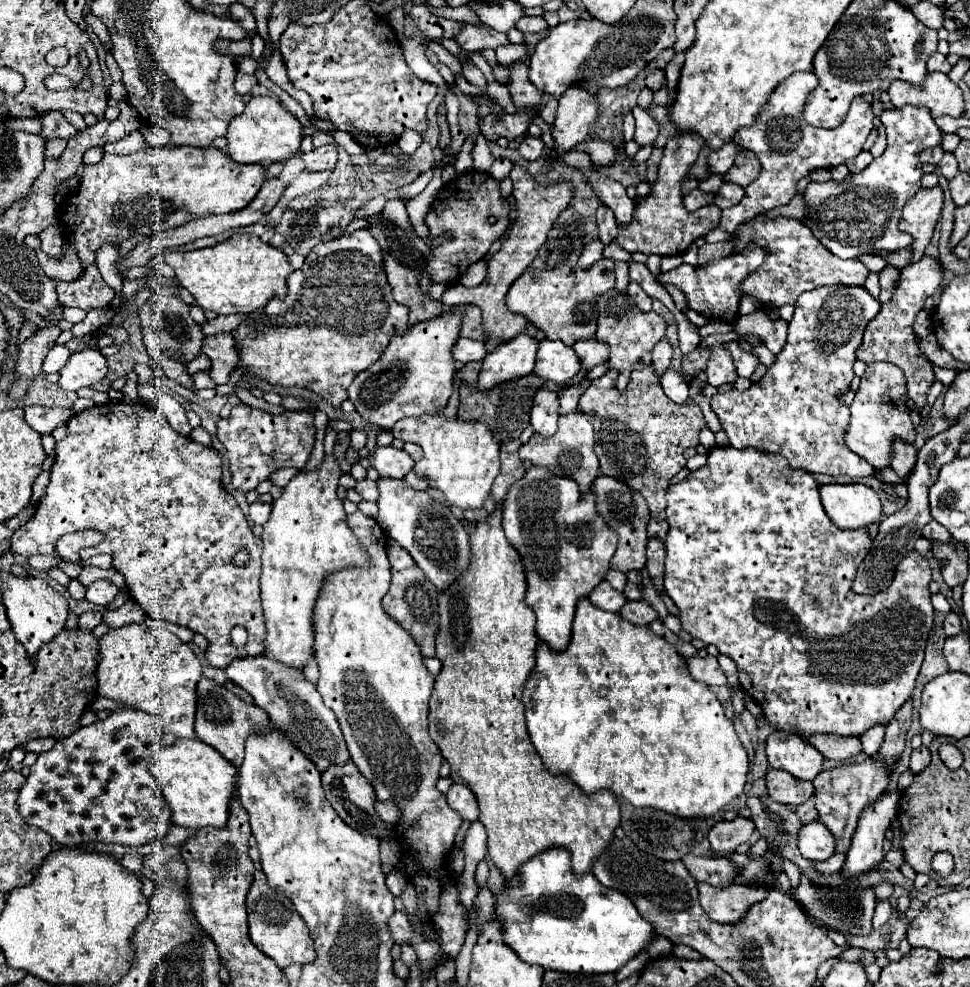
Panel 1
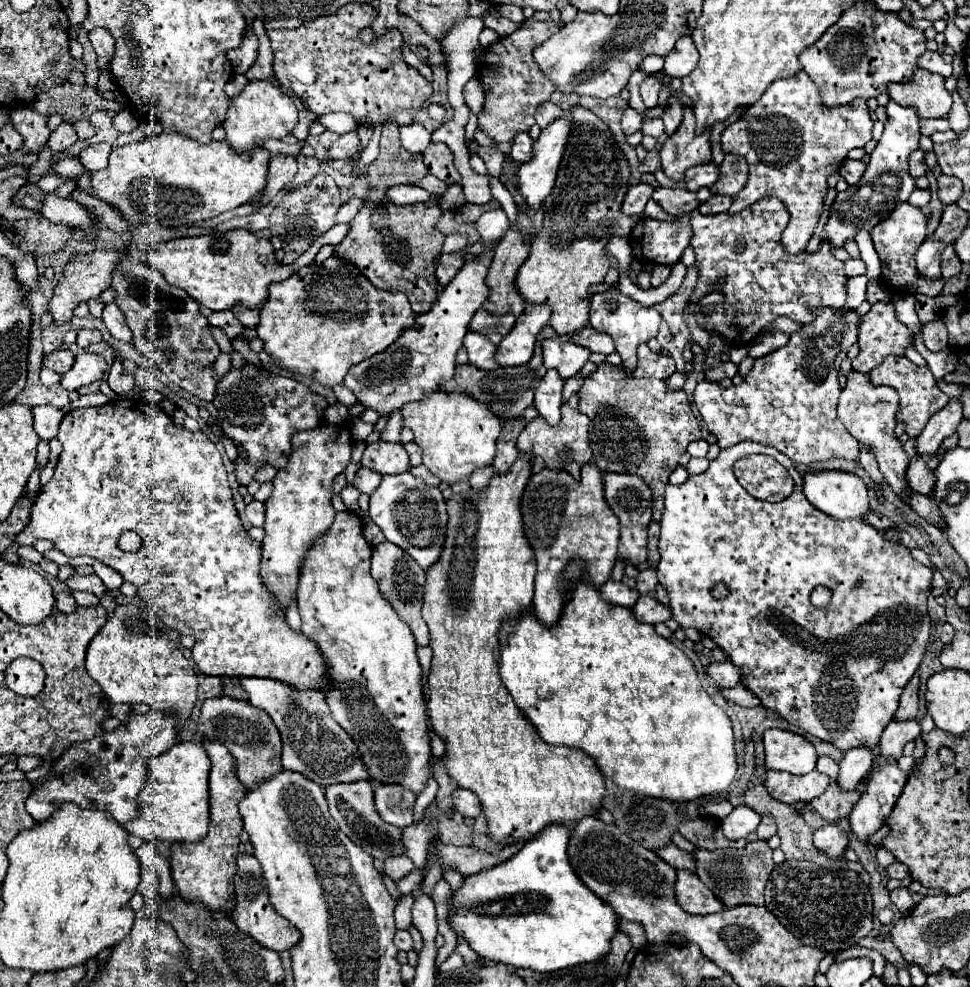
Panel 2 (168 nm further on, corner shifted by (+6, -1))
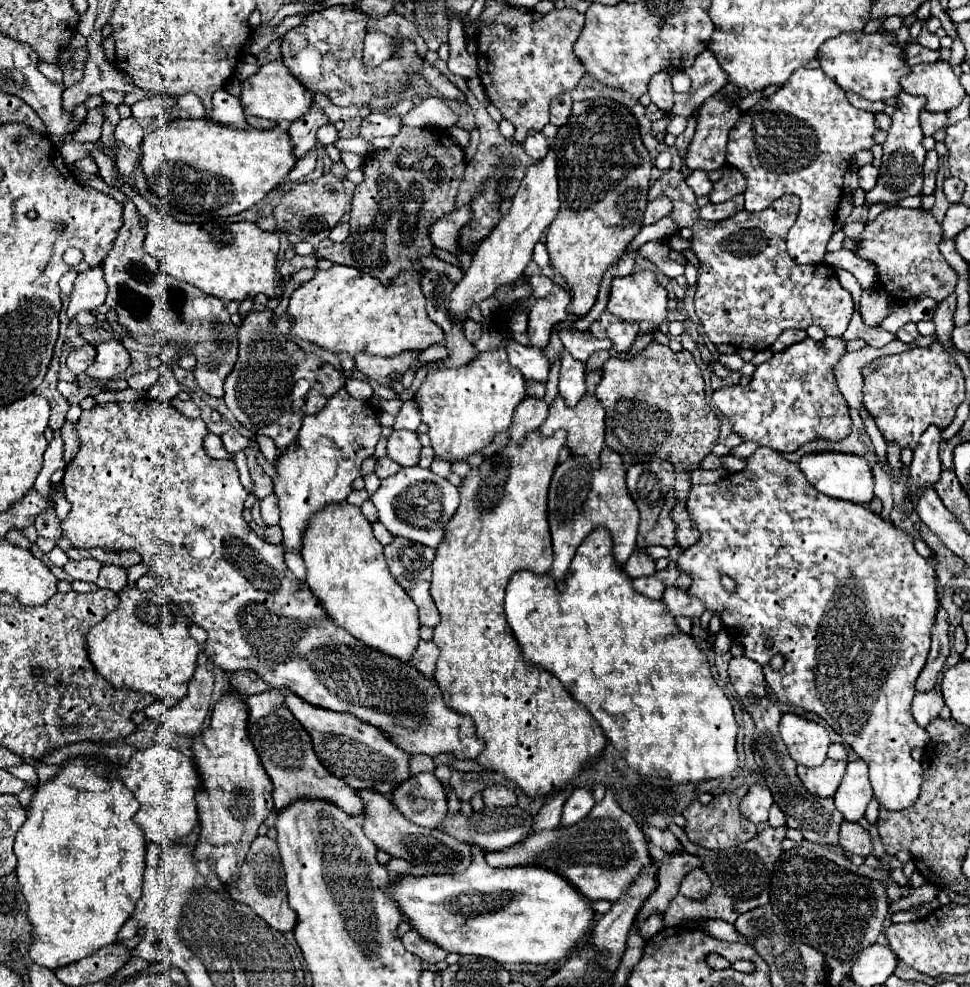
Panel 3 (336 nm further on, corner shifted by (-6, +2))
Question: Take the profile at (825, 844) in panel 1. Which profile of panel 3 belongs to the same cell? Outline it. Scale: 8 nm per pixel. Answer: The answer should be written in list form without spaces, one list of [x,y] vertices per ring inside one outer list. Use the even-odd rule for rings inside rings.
[[[844,820],[840,824],[840,846],[848,854],[860,854],[860,856],[872,854],[872,838],[868,830],[858,822]]]

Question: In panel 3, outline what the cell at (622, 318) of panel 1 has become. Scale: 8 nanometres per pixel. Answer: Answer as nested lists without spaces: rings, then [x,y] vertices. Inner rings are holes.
[[[650,270],[644,272],[634,272],[624,278],[614,278],[612,290],[608,296],[608,312],[622,318],[624,322],[634,322],[640,326],[638,336],[644,336],[648,332],[658,330],[666,322],[668,314],[668,294],[666,290],[658,284],[656,276]]]

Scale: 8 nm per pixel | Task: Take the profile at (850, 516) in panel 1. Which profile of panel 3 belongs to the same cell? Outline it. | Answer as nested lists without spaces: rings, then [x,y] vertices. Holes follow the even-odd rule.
[[[822,452],[822,454],[808,454],[798,462],[800,470],[806,474],[808,482],[822,494],[838,500],[848,500],[860,506],[870,504],[874,498],[874,476],[866,462],[866,458],[856,454],[840,454],[840,452]]]

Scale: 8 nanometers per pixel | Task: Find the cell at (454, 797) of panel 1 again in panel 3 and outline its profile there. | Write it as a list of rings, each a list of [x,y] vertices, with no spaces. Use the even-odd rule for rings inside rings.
[[[492,786],[482,792],[484,806],[512,806],[516,804],[516,796],[506,786]]]

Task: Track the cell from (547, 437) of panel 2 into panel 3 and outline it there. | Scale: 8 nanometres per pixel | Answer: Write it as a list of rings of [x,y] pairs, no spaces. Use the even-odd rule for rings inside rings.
[[[600,370],[590,372],[586,378],[586,394],[584,394],[584,398],[580,398],[580,402],[574,408],[568,408],[564,404],[564,400],[558,396],[554,400],[554,404],[550,406],[546,422],[538,428],[540,434],[544,434],[544,436],[552,436],[558,428],[566,430],[566,434],[568,434],[566,446],[570,448],[572,456],[584,456],[584,458],[588,458],[588,462],[592,466],[598,466],[598,456],[604,450],[604,408],[596,402],[596,396],[594,396],[598,382],[600,382]]]

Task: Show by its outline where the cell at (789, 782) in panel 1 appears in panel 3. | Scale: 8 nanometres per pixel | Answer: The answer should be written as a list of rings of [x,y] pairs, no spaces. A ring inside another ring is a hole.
[[[826,760],[818,768],[804,768],[804,766],[796,768],[804,788],[816,796],[834,796],[844,776],[844,770],[846,762],[836,762],[836,760]]]

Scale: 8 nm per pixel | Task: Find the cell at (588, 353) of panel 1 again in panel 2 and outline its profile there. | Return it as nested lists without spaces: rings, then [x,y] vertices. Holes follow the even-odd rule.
[[[590,325],[578,329],[578,331],[572,335],[572,341],[578,343],[578,345],[588,347],[588,349],[594,351],[594,353],[606,353],[606,355],[614,353],[614,341],[612,341],[612,337],[608,337],[608,333],[598,331],[598,329],[590,327]]]

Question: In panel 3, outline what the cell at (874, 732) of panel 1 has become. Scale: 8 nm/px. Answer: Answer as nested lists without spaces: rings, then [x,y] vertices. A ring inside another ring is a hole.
[[[860,760],[848,762],[842,784],[834,794],[836,808],[844,814],[846,820],[858,822],[864,816],[864,810],[870,804],[870,800],[872,786],[868,780],[868,764]]]

